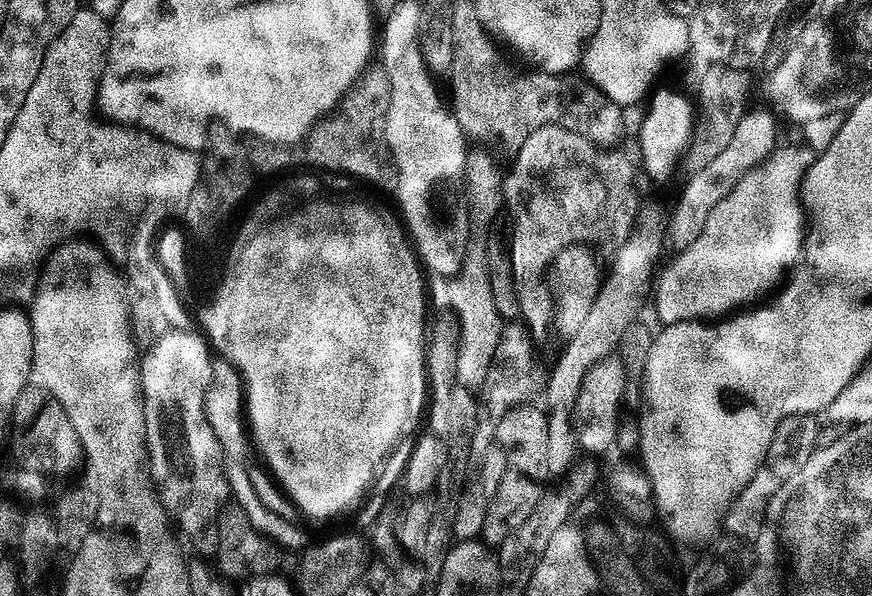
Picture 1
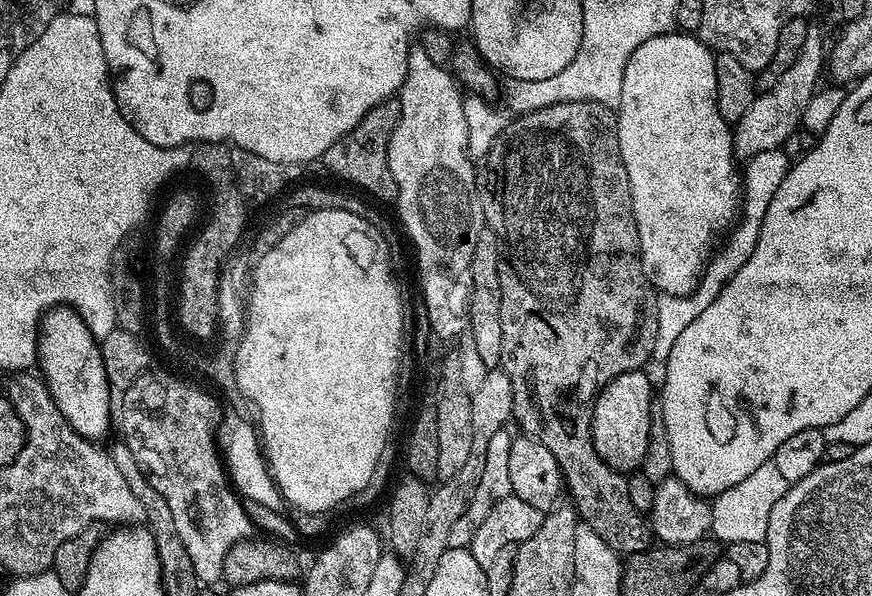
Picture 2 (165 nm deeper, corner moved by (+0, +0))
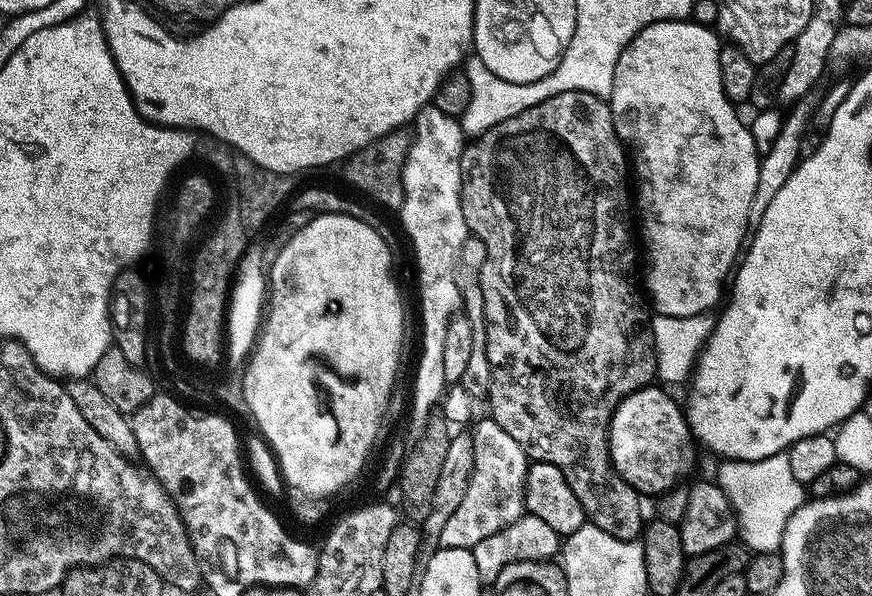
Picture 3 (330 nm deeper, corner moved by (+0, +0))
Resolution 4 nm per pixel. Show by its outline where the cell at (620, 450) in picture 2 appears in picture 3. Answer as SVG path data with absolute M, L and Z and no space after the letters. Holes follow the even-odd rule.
M649 386L639 388L630 394L614 410L612 421L608 427L608 449L614 470L633 488L641 497L659 498L669 489L679 485L680 480L692 468L692 444L694 437L688 427L688 417L685 409L676 405L676 400L663 387Z

